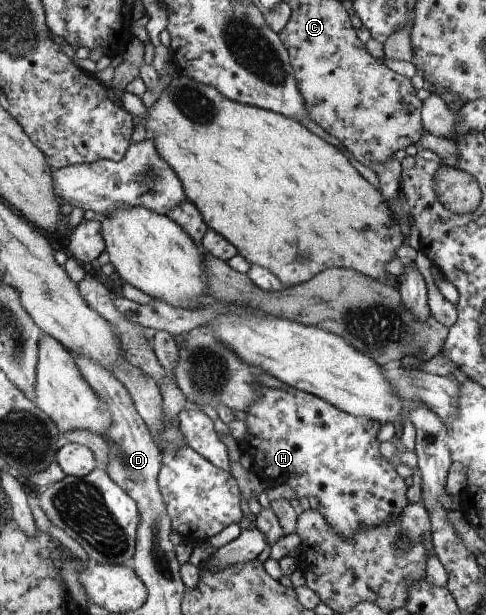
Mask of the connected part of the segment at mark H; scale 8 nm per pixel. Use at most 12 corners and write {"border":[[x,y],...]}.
{"border":[[262,387],[241,445],[351,538],[408,487],[381,423]]}

